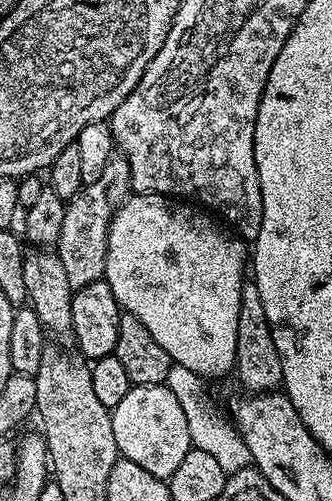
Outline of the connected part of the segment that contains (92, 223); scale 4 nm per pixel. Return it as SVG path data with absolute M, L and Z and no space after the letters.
M115 153L108 161L108 165L104 165L104 173L100 173L96 181L85 184L68 200L64 225L60 228L60 237L56 244L56 254L60 257L60 265L64 265L71 289L92 285L92 281L103 278L110 220L131 194L130 166L125 155Z

